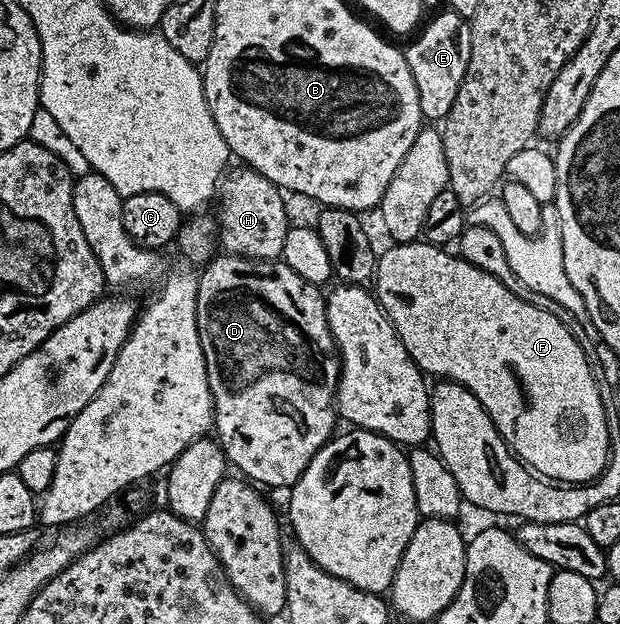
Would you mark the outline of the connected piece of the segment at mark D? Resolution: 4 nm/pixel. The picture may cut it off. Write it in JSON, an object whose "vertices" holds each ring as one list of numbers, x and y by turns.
{"vertices":[[216,255,201,269,204,270,199,270,196,283,196,322,202,343,202,355,206,359,206,379,210,383,215,440,219,441,222,451,228,456,229,466,237,474,247,478,249,482,255,483,265,490,291,490,292,486,298,483,302,471,306,471,310,459,314,459,318,450,326,442,332,440,334,436,332,428,335,427,336,421,338,422,336,387,340,384,340,355,330,331,325,294,322,292,321,286,306,283,306,279,302,279,302,275,298,275,298,271,290,271,290,267,282,259,252,261,249,257]]}

